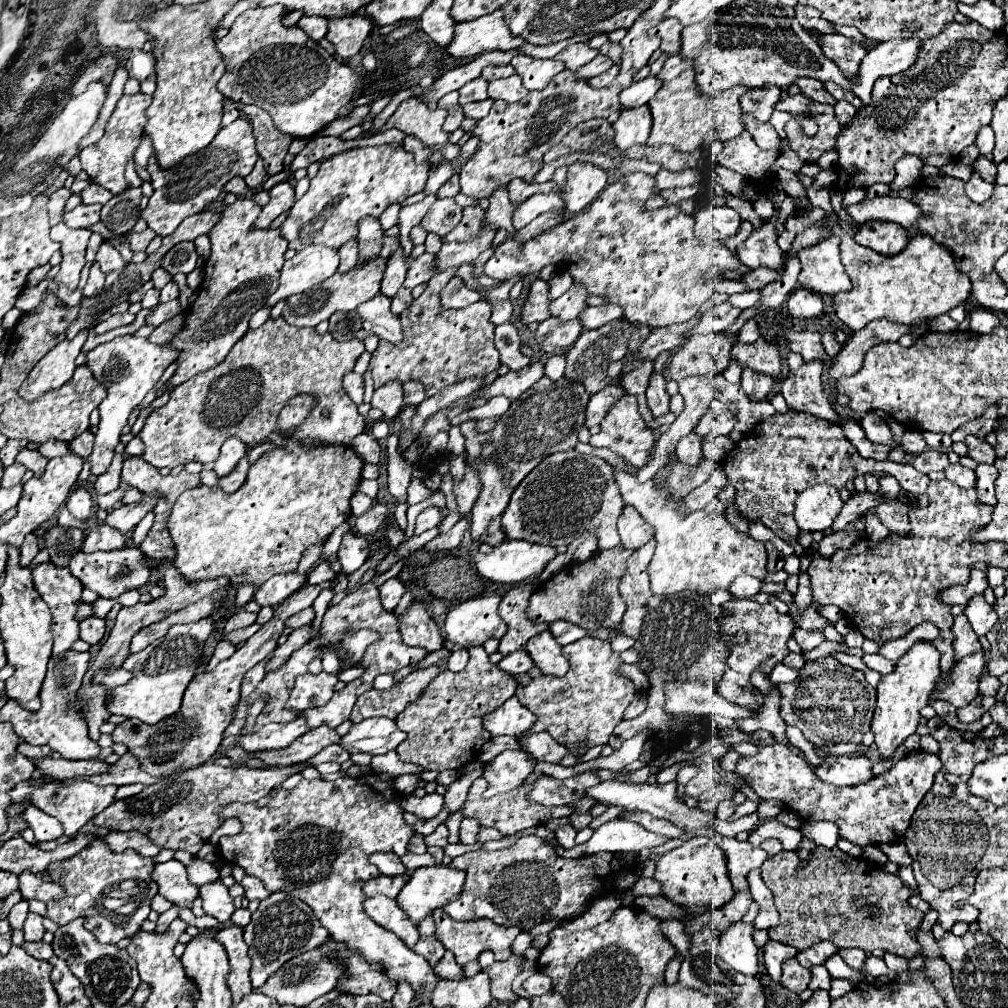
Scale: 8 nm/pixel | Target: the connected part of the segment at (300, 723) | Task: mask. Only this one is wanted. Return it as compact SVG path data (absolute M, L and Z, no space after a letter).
M295 719L291 723L269 723L261 731L251 735L239 735L239 737L225 737L221 743L221 751L217 751L215 757L223 755L223 749L229 747L229 743L239 741L247 751L275 751L281 747L287 747L297 737L301 737L305 731L309 731L305 719Z

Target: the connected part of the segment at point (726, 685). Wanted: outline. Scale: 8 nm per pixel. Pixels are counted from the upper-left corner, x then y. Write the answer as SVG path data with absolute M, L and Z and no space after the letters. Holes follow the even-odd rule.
M729 599L727 603L721 605L721 609L723 609L721 639L729 645L729 657L727 657L725 675L721 677L719 683L715 683L715 689L727 701L731 701L739 707L745 707L749 711L759 711L763 703L755 695L755 691L759 691L759 687L755 687L751 683L751 673L755 669L761 669L765 675L769 675L771 669L789 653L787 641L789 641L791 631L795 627L793 619L789 615L777 613L771 603L759 605L753 599ZM739 631L743 631L747 635L747 641L745 643L731 643L731 639Z

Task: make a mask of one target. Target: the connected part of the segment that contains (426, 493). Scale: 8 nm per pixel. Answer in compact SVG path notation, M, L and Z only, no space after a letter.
M413 479L411 485L409 485L409 495L407 495L407 503L409 505L415 505L415 503L421 503L425 501L427 497L431 497L433 491L425 489L425 485L421 483L421 479Z

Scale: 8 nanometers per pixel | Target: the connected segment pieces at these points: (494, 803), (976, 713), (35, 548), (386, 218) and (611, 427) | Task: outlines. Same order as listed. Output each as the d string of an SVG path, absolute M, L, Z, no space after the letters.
M479 777L479 779L473 781L461 813L463 813L463 817L477 819L481 827L493 827L493 829L501 831L503 835L515 835L519 831L525 831L525 829L543 825L543 823L547 823L551 819L567 817L569 813L573 813L573 807L541 807L537 803L531 803L531 799L527 799L531 785L521 785L519 789L513 789L513 791L507 791L507 793L501 793L501 795L495 795L493 799L483 799L485 787L487 787L487 783L485 783L483 777Z
M981 697L973 699L971 705L963 707L963 709L957 709L957 717L961 723L973 723L973 721L979 721L983 715L983 709L981 709Z
M31 533L31 535L25 537L25 541L21 545L21 565L23 567L29 567L37 553L39 553L39 539Z
M393 205L393 207L389 207L389 209L379 217L379 225L385 227L385 229L391 229L393 225L397 225L399 209L401 209L401 205Z
M627 395L611 407L609 415L601 421L601 431L591 437L591 445L607 447L627 459L633 467L645 467L653 453L653 431L639 415L637 399Z

